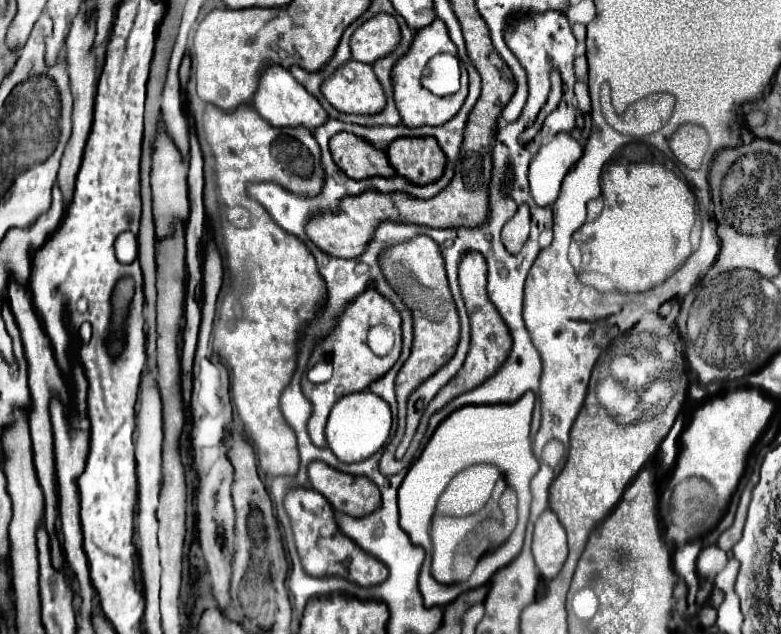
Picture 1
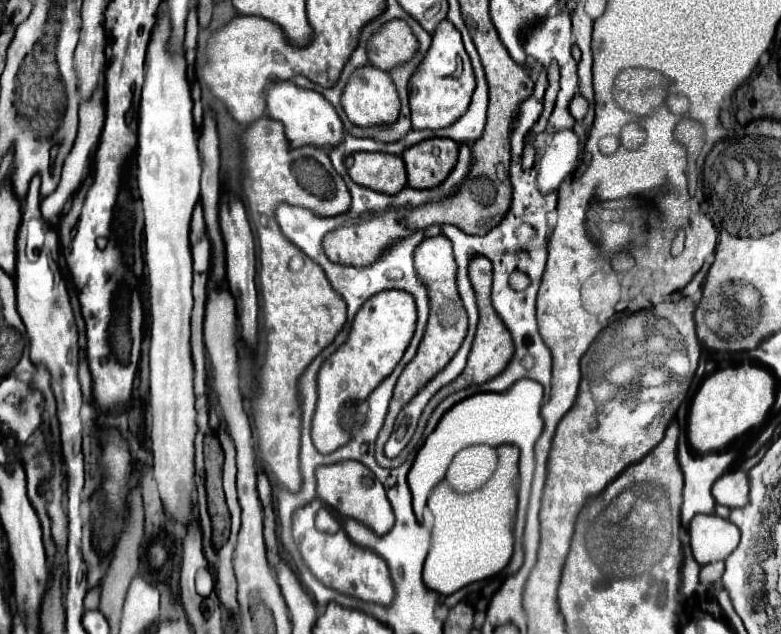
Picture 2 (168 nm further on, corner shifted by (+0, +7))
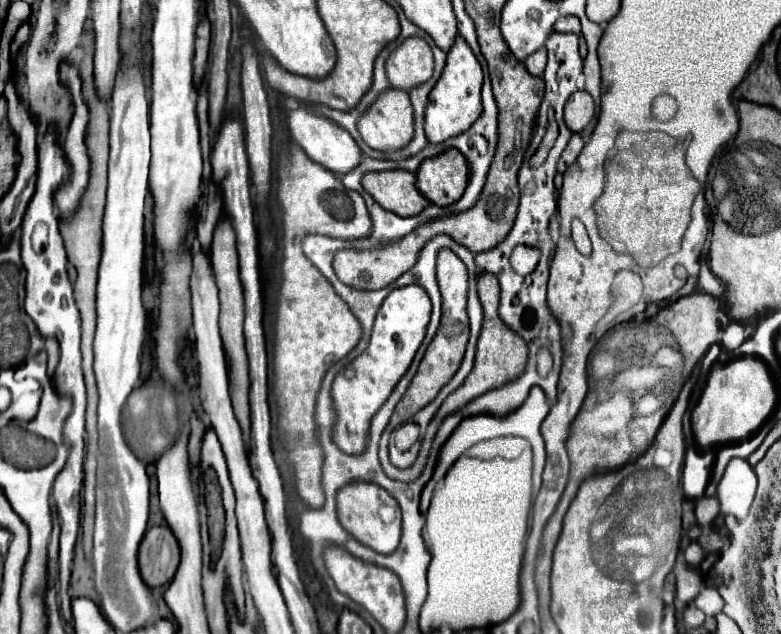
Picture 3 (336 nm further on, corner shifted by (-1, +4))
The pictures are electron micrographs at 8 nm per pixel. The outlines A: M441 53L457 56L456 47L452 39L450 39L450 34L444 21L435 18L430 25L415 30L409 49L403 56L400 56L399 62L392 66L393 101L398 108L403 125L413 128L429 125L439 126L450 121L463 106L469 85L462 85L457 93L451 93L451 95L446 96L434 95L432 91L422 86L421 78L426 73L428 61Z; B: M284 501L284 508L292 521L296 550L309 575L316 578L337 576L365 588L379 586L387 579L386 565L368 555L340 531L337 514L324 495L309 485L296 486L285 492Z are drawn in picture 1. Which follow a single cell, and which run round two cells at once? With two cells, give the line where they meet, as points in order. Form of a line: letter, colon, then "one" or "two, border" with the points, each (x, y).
A: one
B: one

